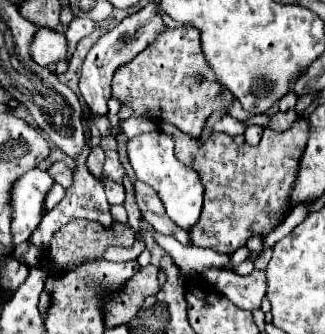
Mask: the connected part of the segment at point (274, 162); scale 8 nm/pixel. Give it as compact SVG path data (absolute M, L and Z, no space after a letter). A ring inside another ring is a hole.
M298 119L288 131L282 131L282 133L264 129L262 141L256 147L252 147L248 143L236 145L234 139L226 133L214 133L202 143L200 139L194 139L194 137L188 137L186 133L182 133L176 125L170 125L170 123L164 123L164 121L158 123L158 125L164 133L172 133L172 137L176 141L178 159L184 165L196 169L198 175L202 177L204 209L202 209L202 215L196 221L194 229L190 229L190 243L192 245L210 247L218 253L230 255L238 247L244 247L246 241L252 237L252 233L258 233L258 235L264 237L282 223L282 217L288 215L288 211L290 211L288 199L290 199L290 191L292 191L296 173L298 173L298 161L302 157L306 141L308 141L308 123L306 123L306 119Z

